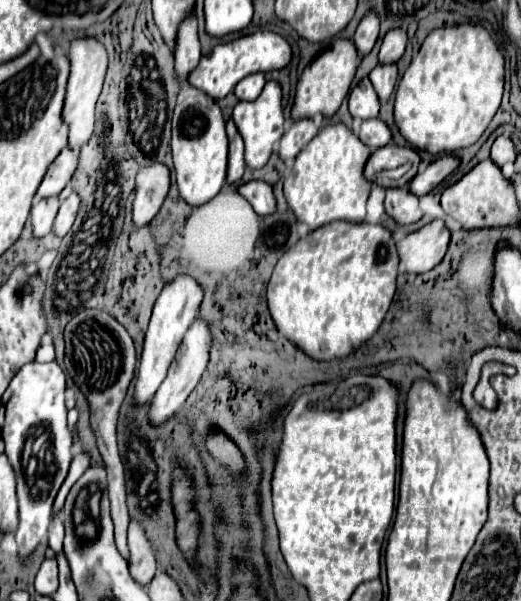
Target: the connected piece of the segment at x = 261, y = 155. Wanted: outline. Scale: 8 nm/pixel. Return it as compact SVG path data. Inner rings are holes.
M269 80L263 88L263 92L257 96L257 100L253 102L239 102L233 110L233 122L243 138L245 144L245 164L249 168L263 168L269 160L269 156L273 154L273 148L277 146L279 138L283 136L283 124L285 124L285 116L283 116L283 106L281 106L281 88L277 82Z

